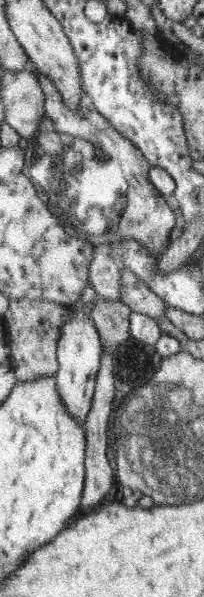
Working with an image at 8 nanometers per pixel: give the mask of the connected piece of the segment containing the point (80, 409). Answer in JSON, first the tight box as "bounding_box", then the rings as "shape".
{"bounding_box":[55,306,104,427],"shape":[[[71,306],[68,307],[70,307],[70,311],[67,312],[67,323],[63,324],[62,336],[58,342],[59,370],[56,372],[55,377],[60,396],[63,397],[63,403],[66,405],[67,411],[77,420],[78,424],[84,427],[93,406],[95,384],[98,382],[98,372],[102,366],[104,344],[91,316],[85,314],[82,309],[76,310]]]}

